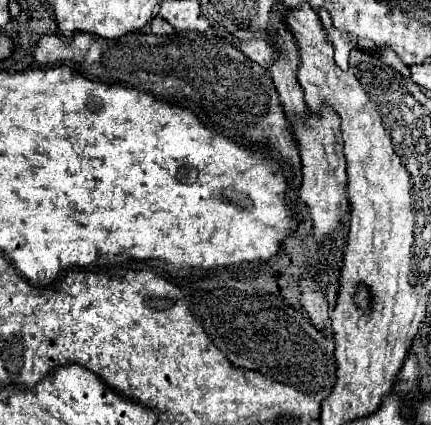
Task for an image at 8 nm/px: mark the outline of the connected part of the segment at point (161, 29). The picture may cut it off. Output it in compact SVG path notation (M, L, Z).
M154 18L150 22L150 28L152 28L152 32L156 36L170 36L170 34L174 34L174 28L170 24L166 24L162 18Z

